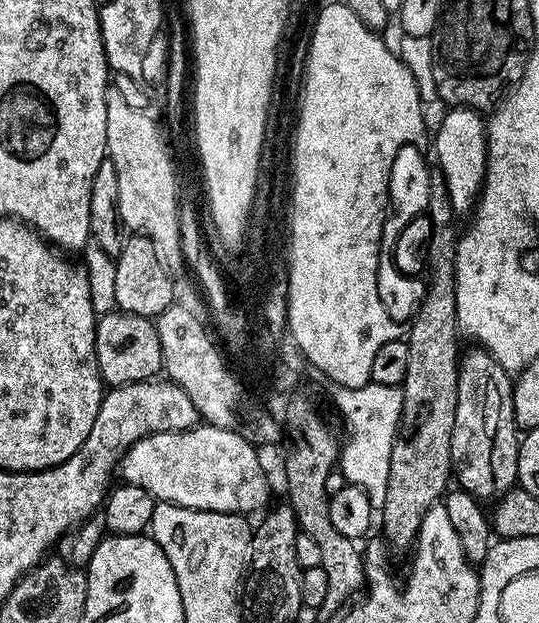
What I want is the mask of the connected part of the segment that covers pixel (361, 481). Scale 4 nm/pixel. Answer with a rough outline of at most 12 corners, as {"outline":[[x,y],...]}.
{"outline":[[336,386],[343,414],[338,474],[387,500],[403,392]]}

